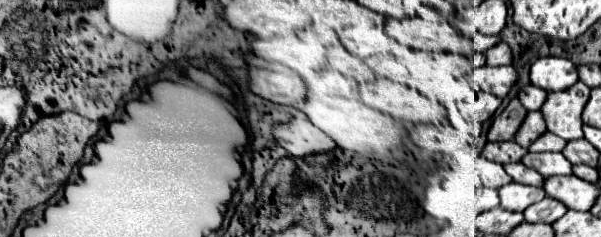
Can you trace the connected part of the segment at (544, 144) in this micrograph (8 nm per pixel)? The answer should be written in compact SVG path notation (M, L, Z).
M546 131L542 133L532 145L528 151L534 151L534 153L544 153L544 151L562 151L566 145L566 139L560 139L558 135Z

